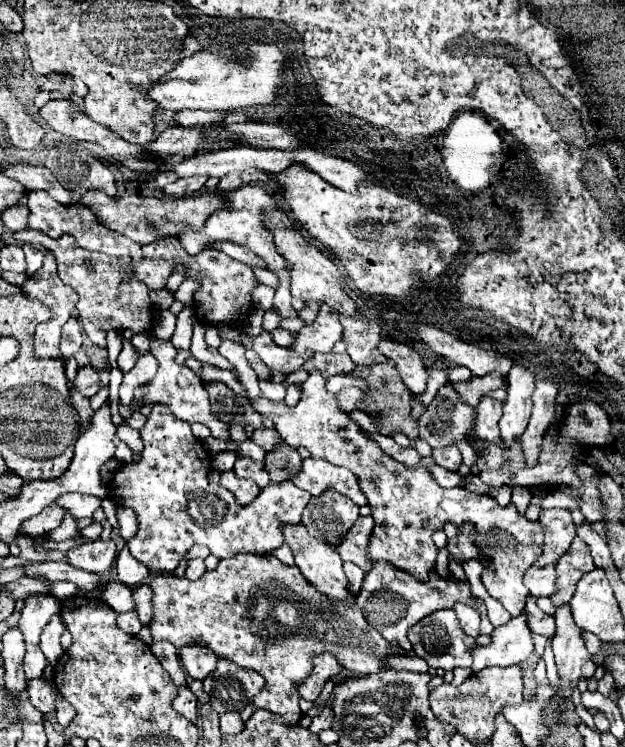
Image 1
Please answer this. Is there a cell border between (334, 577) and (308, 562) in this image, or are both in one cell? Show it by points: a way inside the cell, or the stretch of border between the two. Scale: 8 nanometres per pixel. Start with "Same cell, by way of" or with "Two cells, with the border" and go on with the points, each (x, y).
Same cell, by way of (324, 561)

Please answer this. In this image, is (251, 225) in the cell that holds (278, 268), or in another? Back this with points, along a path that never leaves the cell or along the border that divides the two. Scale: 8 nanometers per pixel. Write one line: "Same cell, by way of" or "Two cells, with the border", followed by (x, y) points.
Same cell, by way of (262, 247)

